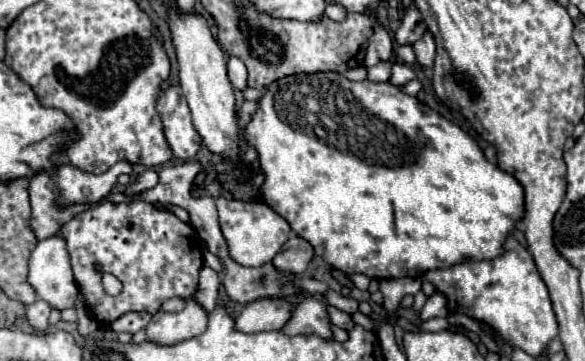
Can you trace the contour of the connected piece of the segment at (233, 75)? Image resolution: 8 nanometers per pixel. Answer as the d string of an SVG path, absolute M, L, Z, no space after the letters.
M228 58L228 78L232 82L232 86L240 92L244 92L246 88L246 66L242 60L238 58Z

